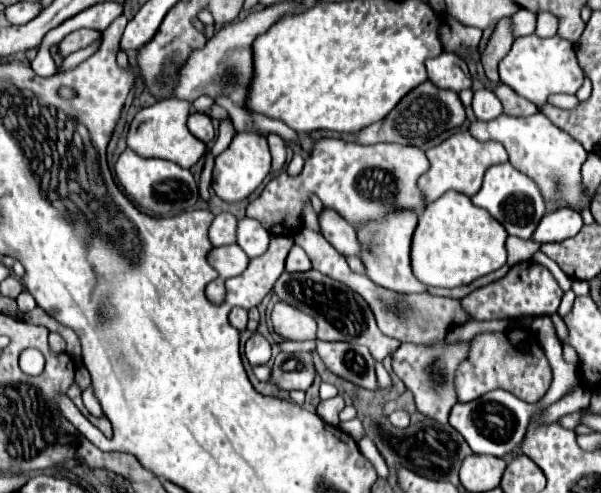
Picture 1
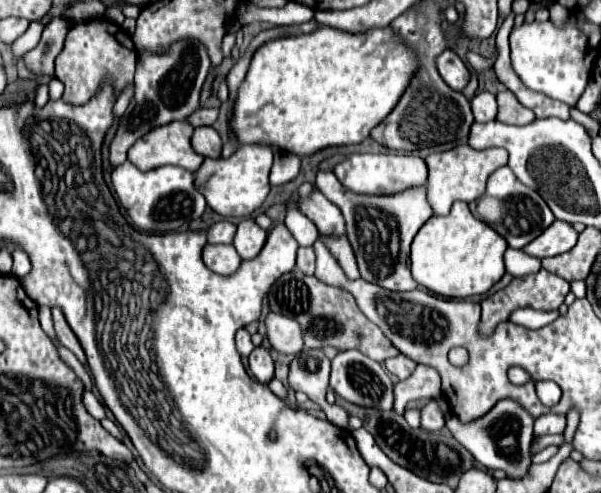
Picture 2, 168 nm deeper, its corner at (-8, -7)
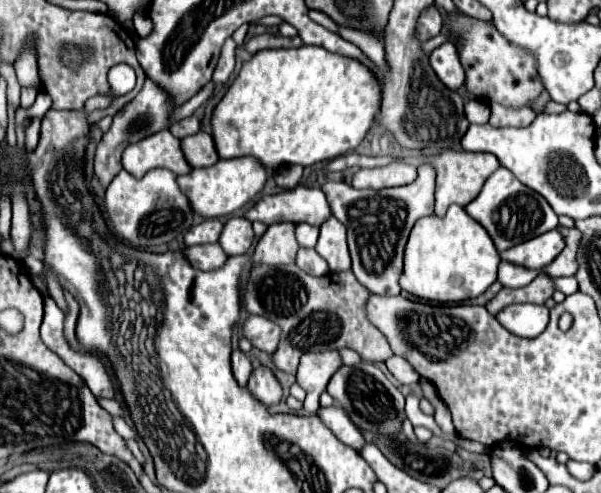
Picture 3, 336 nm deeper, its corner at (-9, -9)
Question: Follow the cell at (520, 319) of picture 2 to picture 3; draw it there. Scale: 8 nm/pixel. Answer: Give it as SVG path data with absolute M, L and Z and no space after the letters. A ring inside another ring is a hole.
M509 305L497 315L497 321L519 337L537 337L549 323L549 309L545 305Z

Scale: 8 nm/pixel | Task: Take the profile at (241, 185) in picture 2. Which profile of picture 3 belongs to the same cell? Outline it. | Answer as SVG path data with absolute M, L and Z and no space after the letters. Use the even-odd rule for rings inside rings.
M239 157L239 159L219 159L211 167L194 168L189 175L181 175L177 179L181 191L189 197L189 203L195 213L203 217L221 217L231 215L233 211L247 205L257 193L263 191L267 183L267 169L255 157Z

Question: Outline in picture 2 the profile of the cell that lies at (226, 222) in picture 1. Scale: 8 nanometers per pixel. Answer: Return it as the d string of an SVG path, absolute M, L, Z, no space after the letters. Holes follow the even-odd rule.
M218 221L208 227L208 243L232 243L236 225L230 221Z

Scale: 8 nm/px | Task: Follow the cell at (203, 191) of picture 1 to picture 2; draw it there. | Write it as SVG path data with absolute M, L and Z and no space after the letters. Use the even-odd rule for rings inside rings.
M318 27L308 35L266 41L252 55L248 73L238 87L240 97L236 95L230 117L232 139L224 145L222 157L230 157L246 143L278 147L300 157L314 155L326 147L362 143L370 131L390 113L392 105L396 105L416 67L416 55L412 55L410 49L398 41L390 27L370 29L364 35L348 35L332 27Z

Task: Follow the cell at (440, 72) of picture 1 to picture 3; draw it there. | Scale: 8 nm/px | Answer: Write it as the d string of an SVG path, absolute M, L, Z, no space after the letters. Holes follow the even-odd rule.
M443 43L431 53L431 67L449 89L461 89L465 85L465 71L453 43Z

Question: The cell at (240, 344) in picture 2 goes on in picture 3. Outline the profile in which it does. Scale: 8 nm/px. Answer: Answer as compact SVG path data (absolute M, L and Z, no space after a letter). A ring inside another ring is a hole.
M235 349L233 355L231 355L231 365L233 365L233 375L235 375L235 379L239 381L239 385L247 385L249 373L251 373L251 369L253 369L249 357L247 357L241 349Z

